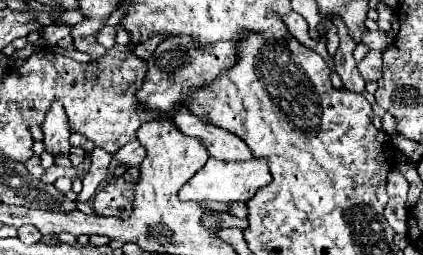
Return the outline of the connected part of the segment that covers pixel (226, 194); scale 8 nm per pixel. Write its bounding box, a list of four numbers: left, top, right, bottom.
[180,158,272,202]

